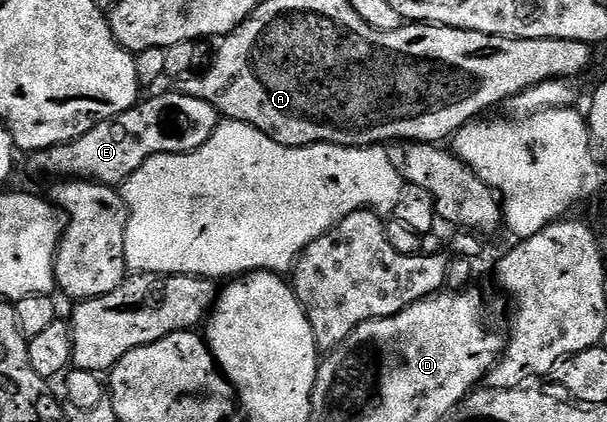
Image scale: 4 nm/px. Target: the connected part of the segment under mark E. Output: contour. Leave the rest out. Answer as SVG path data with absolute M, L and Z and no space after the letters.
M181 91L162 93L147 101L146 98L139 100L128 111L106 121L95 120L87 133L86 130L79 132L68 143L31 152L30 169L34 173L47 173L50 179L81 179L118 187L149 157L161 153L191 153L198 149L218 124L220 114L208 102Z

